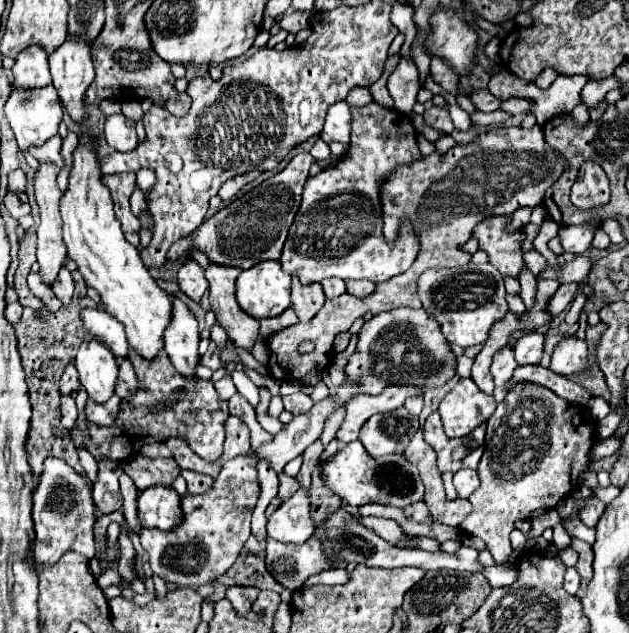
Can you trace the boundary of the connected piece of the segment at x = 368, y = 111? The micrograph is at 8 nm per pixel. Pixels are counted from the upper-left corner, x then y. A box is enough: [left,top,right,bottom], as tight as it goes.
[280,101,424,283]

